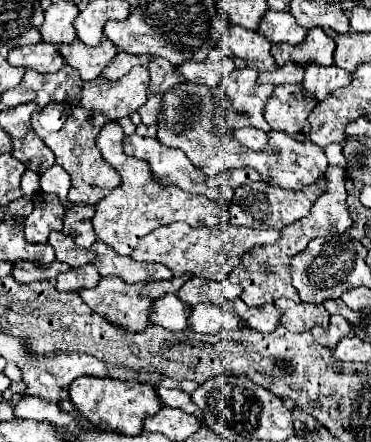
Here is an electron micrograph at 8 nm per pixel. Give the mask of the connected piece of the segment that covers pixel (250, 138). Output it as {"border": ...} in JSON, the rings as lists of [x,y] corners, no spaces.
{"border":[[[246,129],[248,133],[244,135],[246,139],[244,139],[244,143],[250,147],[250,149],[254,149],[254,151],[260,151],[262,147],[266,147],[266,143],[268,143],[268,137],[266,137],[266,133],[262,133],[262,131],[256,131],[256,129]]]}

